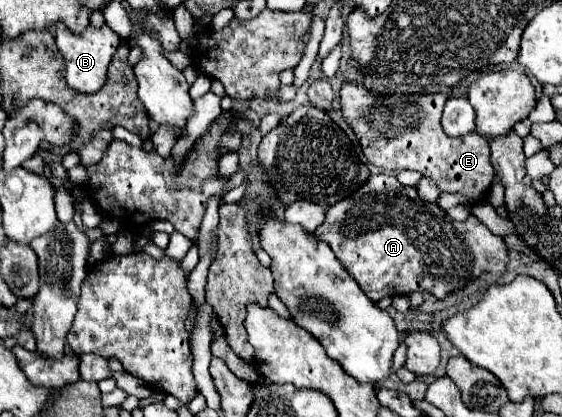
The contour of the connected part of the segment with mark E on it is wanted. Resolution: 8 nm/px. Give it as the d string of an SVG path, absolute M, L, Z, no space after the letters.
M353 83L341 87L341 107L343 117L353 127L361 141L365 157L389 171L419 171L437 183L441 191L461 193L473 201L483 201L487 197L489 185L494 178L490 163L490 146L487 139L477 133L463 137L449 137L441 127L441 111L447 97L435 95L371 95L367 89Z

